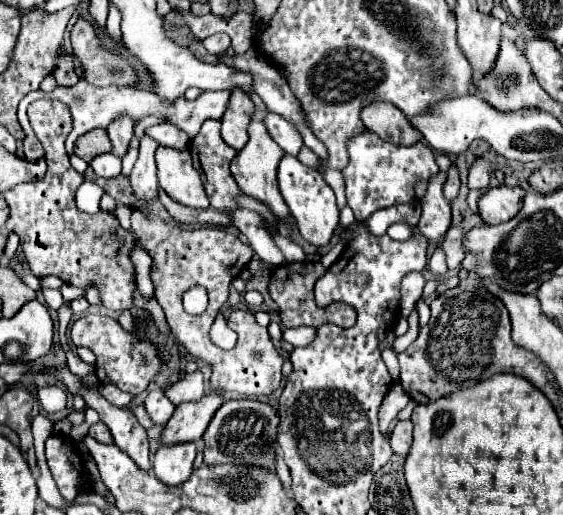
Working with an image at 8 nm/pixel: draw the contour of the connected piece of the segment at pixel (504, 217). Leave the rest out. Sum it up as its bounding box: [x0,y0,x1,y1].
[478,185,526,225]

